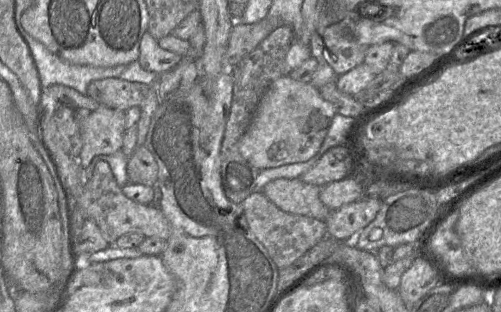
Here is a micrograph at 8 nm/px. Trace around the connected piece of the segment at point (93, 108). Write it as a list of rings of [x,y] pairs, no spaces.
[[[61,84],[50,86],[43,90],[43,94],[52,98],[53,103],[70,107],[73,110],[83,139],[82,150],[78,156],[82,168],[87,168],[97,155],[114,154],[123,148],[125,111],[109,108],[87,94],[81,94],[71,87]]]

